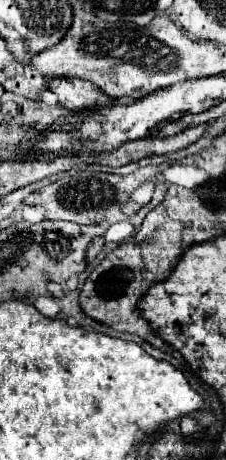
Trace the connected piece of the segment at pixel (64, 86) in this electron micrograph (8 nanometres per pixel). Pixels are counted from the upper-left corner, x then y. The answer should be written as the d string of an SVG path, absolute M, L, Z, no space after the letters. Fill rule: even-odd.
M65 77L65 79L55 79L51 81L51 91L57 93L59 103L65 105L71 111L83 111L83 109L93 109L99 107L101 101L105 103L117 103L117 99L107 97L103 91L95 89L91 83L77 79L77 77Z

